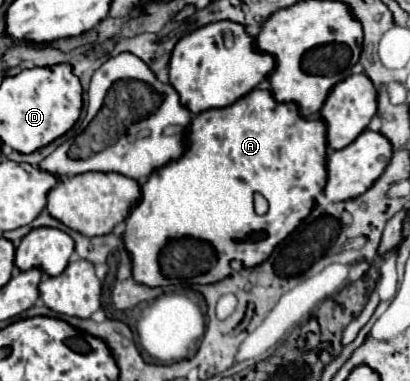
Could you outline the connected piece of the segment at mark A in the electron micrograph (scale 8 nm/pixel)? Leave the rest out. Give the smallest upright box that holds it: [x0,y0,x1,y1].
[123,89,327,291]

